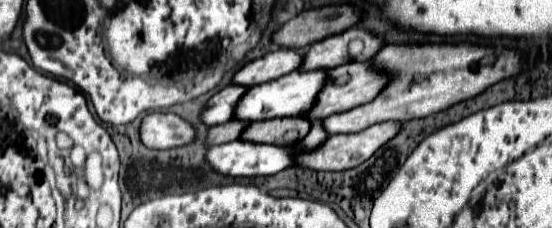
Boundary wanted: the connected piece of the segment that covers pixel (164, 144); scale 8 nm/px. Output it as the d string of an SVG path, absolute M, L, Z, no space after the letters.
M151 112L141 120L141 142L153 150L175 148L191 142L195 138L195 130L177 114Z

